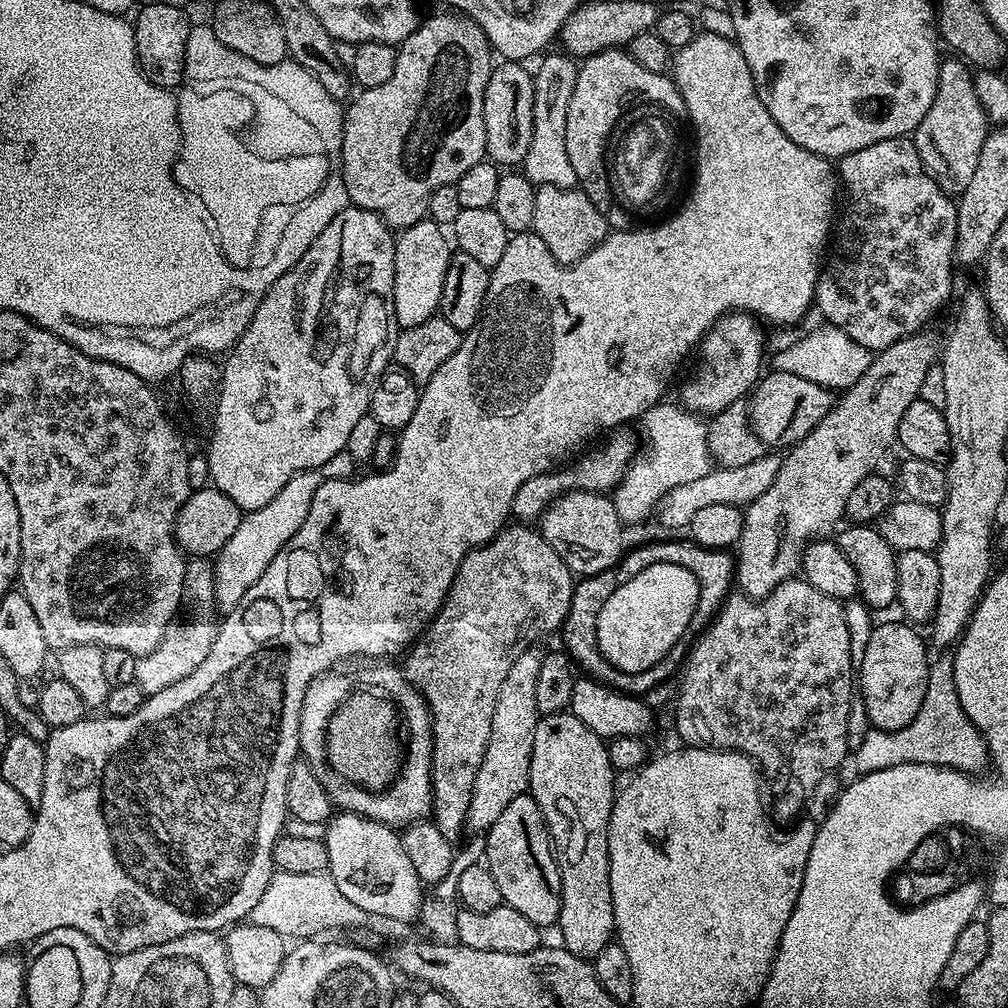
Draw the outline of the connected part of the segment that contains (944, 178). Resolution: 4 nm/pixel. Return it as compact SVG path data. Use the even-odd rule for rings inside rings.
M941 59L938 86L930 110L916 127L916 149L924 163L924 171L936 180L943 192L959 194L970 186L974 170L978 166L978 154L982 154L982 142L986 142L990 121L978 98L974 72L963 59Z

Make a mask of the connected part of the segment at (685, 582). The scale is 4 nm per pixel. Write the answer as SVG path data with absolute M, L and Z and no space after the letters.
M670 562L649 566L629 581L620 582L618 590L614 590L610 598L606 598L602 610L596 616L596 645L618 670L642 674L661 662L670 653L671 647L686 634L694 617L698 598L698 578L694 578L690 570L683 566L674 566Z

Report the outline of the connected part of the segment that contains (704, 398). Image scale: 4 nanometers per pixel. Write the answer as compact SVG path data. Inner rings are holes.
M725 312L722 318L718 318L718 322L714 322L712 329L710 329L709 332L700 339L698 345L700 361L697 362L696 369L694 369L692 372L692 377L690 377L689 380L681 386L680 397L678 397L679 403L683 405L683 407L687 408L689 412L695 412L704 418L711 418L718 415L718 413L722 410L726 410L726 406L730 406L730 402L745 399L745 397L751 393L752 389L755 388L756 381L759 380L762 375L762 369L760 369L760 367L762 367L763 364L766 364L766 358L764 362L764 350L766 351L766 333L764 334L763 327L765 328L765 325L761 323L761 321L757 319L753 313L750 312Z

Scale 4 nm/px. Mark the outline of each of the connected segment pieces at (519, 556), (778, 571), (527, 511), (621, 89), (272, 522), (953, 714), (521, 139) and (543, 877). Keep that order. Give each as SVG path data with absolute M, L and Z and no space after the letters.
M520 522L505 526L491 542L466 554L440 613L420 633L407 653L408 661L402 664L402 671L428 704L432 718L430 819L445 836L446 842L453 846L459 845L466 836L474 778L478 778L478 766L482 766L482 754L486 754L486 742L490 742L490 722L494 722L498 690L502 690L502 682L510 666L514 666L514 658L529 651L531 644L528 643L542 639L547 632L555 628L557 631L563 625L570 610L573 587L574 574L535 527Z
M921 330L888 348L879 349L873 355L866 374L862 374L854 386L847 388L841 395L844 397L833 403L830 414L826 414L826 418L822 418L806 438L791 445L789 452L792 453L781 459L774 482L770 482L765 492L743 509L742 534L734 548L734 580L738 588L740 584L739 591L743 595L763 600L782 582L793 579L801 571L805 548L821 538L831 537L832 527L845 519L846 501L850 499L854 486L858 486L862 478L873 475L888 447L897 443L898 422L902 422L902 414L906 414L910 402L920 399L922 381L937 363L938 340L936 344L935 338L928 334Z
M628 426L621 427L609 435L612 437L601 448L596 448L593 452L585 451L583 455L576 458L581 458L581 460L573 459L567 466L560 466L551 472L538 474L534 478L530 478L530 482L522 482L522 486L518 486L518 494L514 494L512 516L520 522L536 522L539 521L541 514L548 509L549 504L553 504L559 496L565 496L568 492L599 492L604 494L615 489L636 458L638 436L637 433L635 436L631 432L632 430Z
M624 48L602 50L577 67L574 94L570 94L570 106L566 106L566 154L570 154L570 166L574 166L580 191L588 195L600 212L607 213L608 203L611 205L614 200L606 187L608 141L626 109L636 102L631 100L639 96L676 95L676 81L671 75L650 71Z
M348 451L339 452L330 462L326 462L320 469L310 472L299 472L266 506L258 510L241 515L238 530L234 530L230 542L222 546L219 552L215 553L215 603L220 603L224 610L231 610L243 600L246 590L266 574L270 562L274 562L274 554L298 534L298 526L306 522L306 514L310 514L310 502L314 502L314 490L324 479L339 480L353 475L352 468L354 462L350 458Z
M940 654L940 656L931 661L928 669L928 681L926 682L926 698L922 698L922 706L918 710L918 714L914 714L914 722L910 722L910 726L902 726L902 730L894 730L893 732L887 732L881 728L869 727L866 738L862 738L862 746L858 746L850 756L850 764L853 764L857 769L855 770L859 775L865 776L870 774L874 770L886 770L890 766L902 766L903 764L933 764L939 768L953 768L959 772L967 772L969 774L980 774L983 773L983 768L986 769L990 764L990 757L988 755L988 743L984 740L984 735L981 734L978 729L974 726L974 722L970 720L966 714L966 710L962 710L962 702L958 702L958 690L954 686L954 666L952 665L951 655Z
M504 60L493 67L490 82L486 82L486 156L497 166L523 165L526 150L530 150L530 138L534 138L534 76L524 67L523 63Z
M530 794L514 798L514 802L502 810L498 822L494 822L494 826L488 829L486 837L486 865L501 891L501 901L518 910L518 914L530 918L530 922L534 922L541 930L547 929L547 924L555 925L560 918L560 868L556 864L548 827L544 824L544 815L538 802L534 802Z

